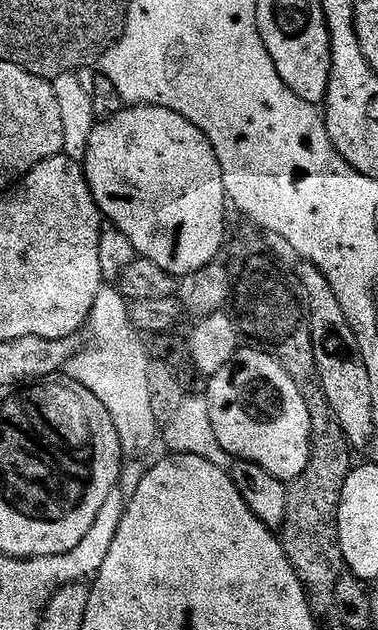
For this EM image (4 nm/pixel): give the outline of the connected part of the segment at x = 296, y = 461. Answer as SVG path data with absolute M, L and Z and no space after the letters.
M257 347L245 348L207 381L207 400L211 411L211 425L215 427L215 439L219 439L219 447L223 447L230 458L255 463L263 467L267 475L275 475L275 479L280 481L294 481L296 477L303 475L303 471L307 471L309 457L313 453L311 415L307 411L307 403L299 387L295 387L291 375L287 375L287 371L283 371L281 364L268 352Z

